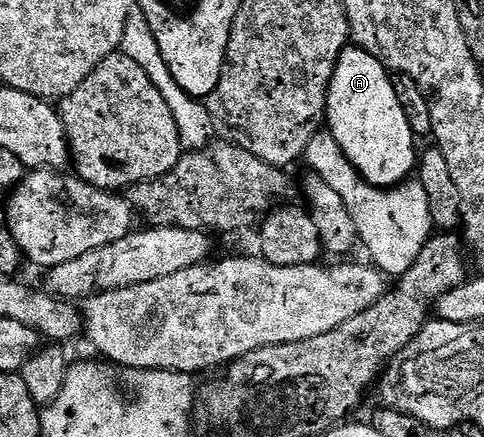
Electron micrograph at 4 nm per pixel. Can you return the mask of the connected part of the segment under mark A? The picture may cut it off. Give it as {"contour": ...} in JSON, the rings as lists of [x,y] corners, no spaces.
{"contour":[[[354,45],[343,48],[327,94],[325,119],[339,133],[340,140],[348,139],[356,143],[361,150],[368,151],[373,158],[383,163],[403,167],[411,158],[416,158],[417,136],[399,99],[400,88],[395,87],[386,65],[378,59],[380,56],[374,50],[371,51]]]}

